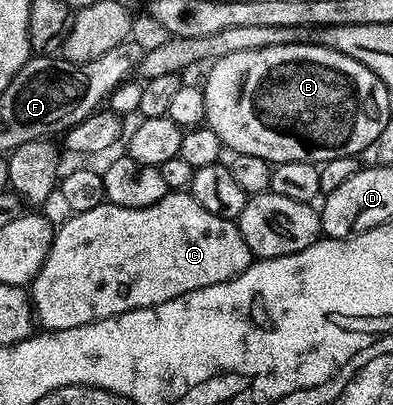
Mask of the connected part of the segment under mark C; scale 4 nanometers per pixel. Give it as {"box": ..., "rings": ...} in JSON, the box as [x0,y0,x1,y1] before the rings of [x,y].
{"box":[31,191,255,332],"rings":[[[168,191],[158,204],[146,208],[124,208],[106,202],[95,206],[95,210],[75,212],[68,218],[62,228],[54,231],[49,253],[31,281],[32,311],[42,324],[40,327],[51,332],[71,330],[136,308],[160,306],[191,290],[227,282],[255,260],[240,227],[234,221],[211,214],[211,210],[203,210],[188,191]]]}

